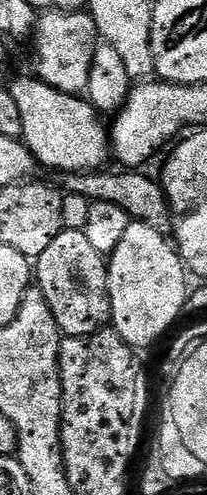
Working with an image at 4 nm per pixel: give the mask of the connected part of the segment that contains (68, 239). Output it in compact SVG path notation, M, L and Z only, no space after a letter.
M63 230L36 259L36 286L42 291L58 329L67 338L95 334L111 321L107 259L88 241L85 230Z

